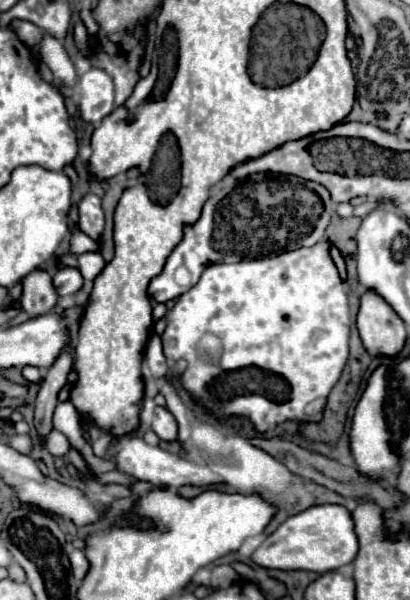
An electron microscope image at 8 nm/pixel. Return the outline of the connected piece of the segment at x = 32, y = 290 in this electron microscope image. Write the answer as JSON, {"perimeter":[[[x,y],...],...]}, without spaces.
{"perimeter":[[[35,269],[21,279],[19,305],[31,317],[37,317],[39,313],[53,311],[57,307],[57,301],[59,301],[59,295],[55,291],[53,277],[49,271]]]}

